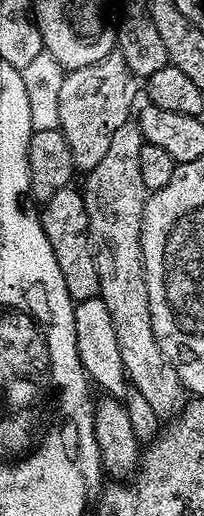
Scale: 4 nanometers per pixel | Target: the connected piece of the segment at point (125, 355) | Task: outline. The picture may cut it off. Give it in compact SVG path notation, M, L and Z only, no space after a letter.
M130 118L122 126L118 126L118 130L114 130L114 135L110 137L110 146L106 149L102 162L98 162L98 166L86 173L85 180L88 181L82 184L82 191L88 215L88 243L92 246L94 266L98 270L99 297L102 302L106 302L106 310L110 310L110 319L114 322L124 373L128 376L129 385L146 398L148 405L151 405L151 409L156 411L160 418L172 418L186 403L186 389L176 371L164 359L154 338L154 326L150 322L150 298L146 294L146 274L140 241L144 201L150 195L142 182L138 159L145 142L140 125L135 119Z

